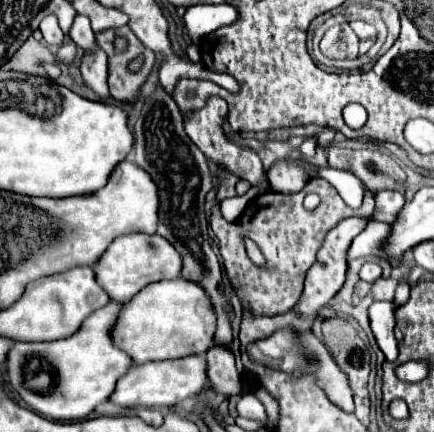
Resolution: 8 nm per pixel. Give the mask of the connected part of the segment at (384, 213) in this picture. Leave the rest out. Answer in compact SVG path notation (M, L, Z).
M379 191L375 195L375 201L377 201L377 209L375 209L371 219L391 223L397 217L397 213L401 211L401 207L403 207L405 195L399 193L399 191Z

